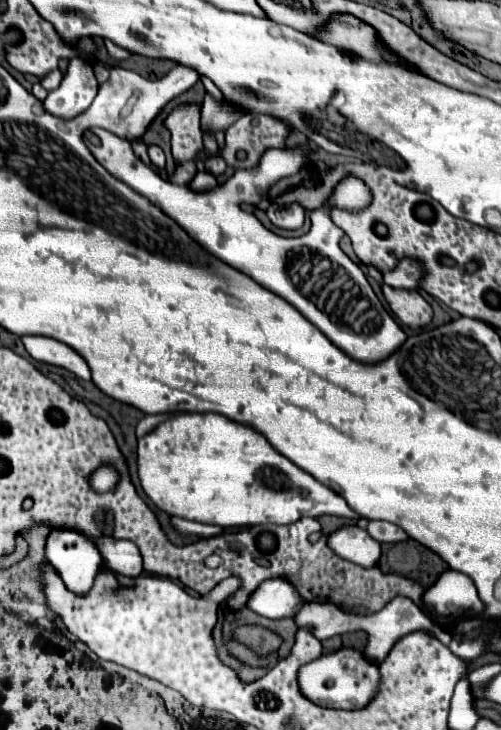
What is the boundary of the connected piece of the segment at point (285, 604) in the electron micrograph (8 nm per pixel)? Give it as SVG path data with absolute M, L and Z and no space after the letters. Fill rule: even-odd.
M283 578L265 580L249 598L249 608L265 618L291 618L303 606L295 588Z

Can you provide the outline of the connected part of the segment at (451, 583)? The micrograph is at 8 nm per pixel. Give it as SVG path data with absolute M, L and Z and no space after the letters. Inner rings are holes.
M443 572L441 578L425 592L423 602L439 614L463 614L463 612L483 612L485 604L479 600L475 584L469 576L461 572Z

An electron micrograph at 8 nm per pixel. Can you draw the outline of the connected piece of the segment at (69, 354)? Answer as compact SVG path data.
M23 336L23 344L33 360L65 368L81 380L91 380L87 362L63 342L57 342L53 338L43 338L43 336Z

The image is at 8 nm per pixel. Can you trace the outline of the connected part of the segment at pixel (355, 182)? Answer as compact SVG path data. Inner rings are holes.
M355 176L345 178L333 192L331 204L345 210L359 210L371 202L369 188Z

